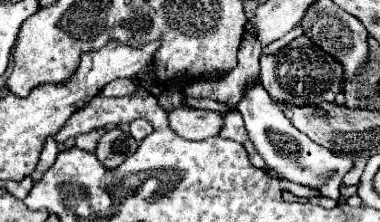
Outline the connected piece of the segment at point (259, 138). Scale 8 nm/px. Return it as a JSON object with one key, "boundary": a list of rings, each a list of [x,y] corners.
{"boundary":[[[253,81],[247,85],[245,97],[237,103],[237,111],[243,115],[249,137],[251,137],[255,149],[267,161],[271,175],[319,189],[323,197],[329,197],[333,201],[341,199],[341,193],[339,193],[341,179],[347,171],[353,169],[353,165],[355,165],[353,159],[337,157],[329,149],[313,143],[305,133],[295,129],[293,123],[281,113],[279,105],[269,97],[269,93],[265,93],[265,89],[259,81]]]}

